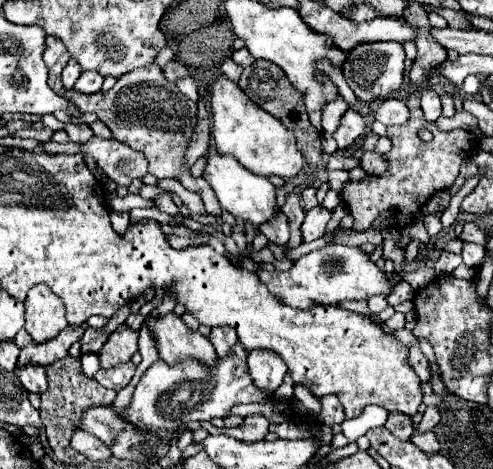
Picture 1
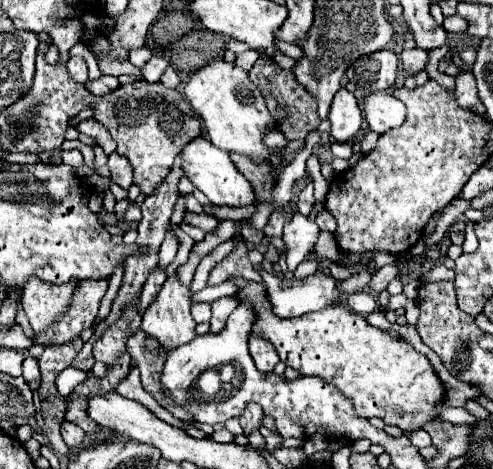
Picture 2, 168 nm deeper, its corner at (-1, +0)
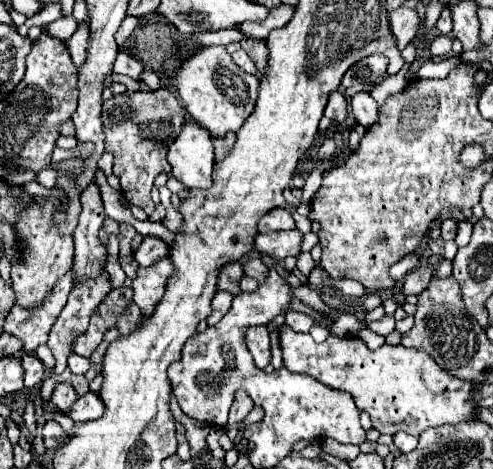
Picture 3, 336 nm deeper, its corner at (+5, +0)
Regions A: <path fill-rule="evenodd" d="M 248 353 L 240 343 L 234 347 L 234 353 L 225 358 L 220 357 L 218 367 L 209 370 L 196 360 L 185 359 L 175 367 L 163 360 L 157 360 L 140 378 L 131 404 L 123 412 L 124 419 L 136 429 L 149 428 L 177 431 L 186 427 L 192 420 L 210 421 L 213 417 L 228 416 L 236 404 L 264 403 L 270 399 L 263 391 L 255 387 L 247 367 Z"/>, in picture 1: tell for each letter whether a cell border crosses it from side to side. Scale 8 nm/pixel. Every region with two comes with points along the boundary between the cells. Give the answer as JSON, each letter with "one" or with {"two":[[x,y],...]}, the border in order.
{"A":"one"}

